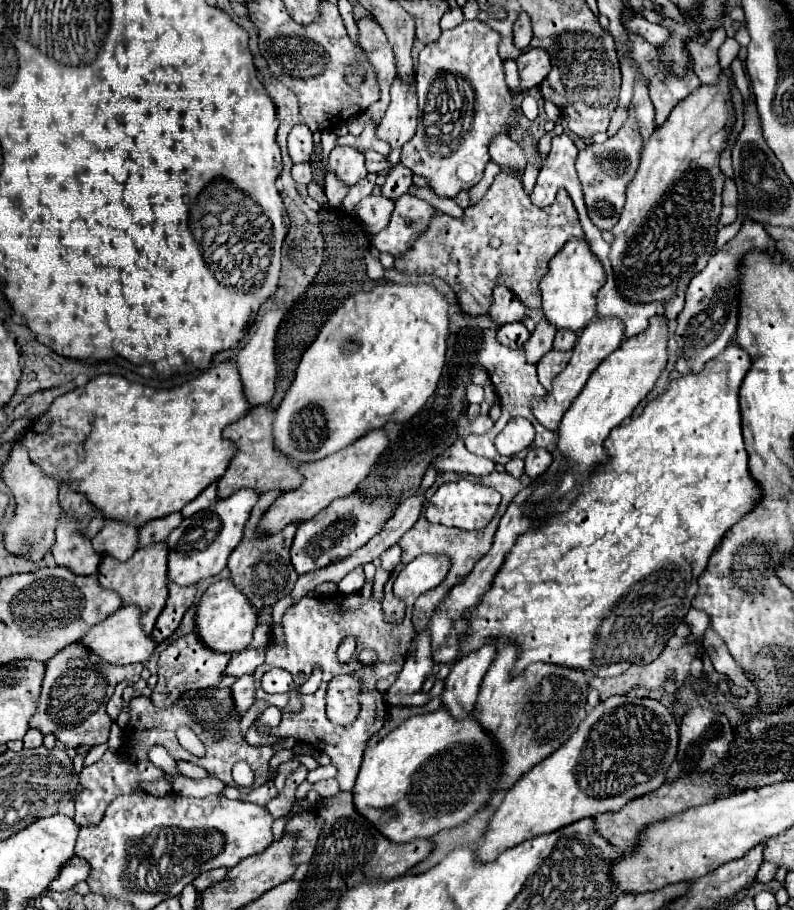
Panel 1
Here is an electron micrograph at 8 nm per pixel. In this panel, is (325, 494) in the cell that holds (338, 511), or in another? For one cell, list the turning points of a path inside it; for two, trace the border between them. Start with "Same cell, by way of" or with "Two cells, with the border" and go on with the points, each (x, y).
Two cells, with the border (297, 525), (317, 516), (319, 512), (328, 508), (331, 502), (356, 493)

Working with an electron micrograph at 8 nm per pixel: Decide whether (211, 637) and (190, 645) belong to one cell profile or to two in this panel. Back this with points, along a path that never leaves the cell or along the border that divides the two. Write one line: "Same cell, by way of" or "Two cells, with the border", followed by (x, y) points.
Two cells, with the border (193, 631), (195, 632), (195, 634), (197, 634), (199, 640), (201, 640), (201, 642), (209, 650), (232, 655)

